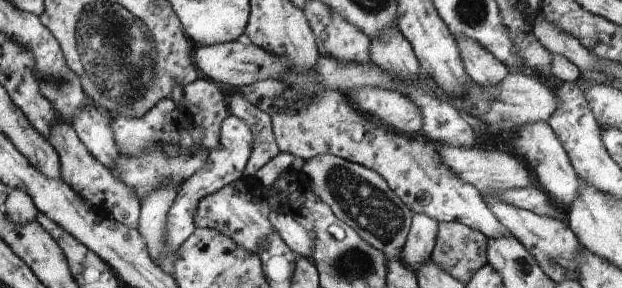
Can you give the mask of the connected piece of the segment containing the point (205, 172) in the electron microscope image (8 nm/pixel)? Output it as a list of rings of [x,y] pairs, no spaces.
[[[229,114],[223,120],[222,131],[219,138],[219,147],[209,152],[206,164],[193,174],[190,179],[185,180],[178,188],[177,198],[170,206],[167,220],[167,250],[176,254],[177,250],[187,242],[187,238],[195,231],[195,211],[199,202],[208,195],[219,191],[227,184],[234,183],[244,175],[248,159],[254,146],[254,136],[250,125],[238,117]]]

